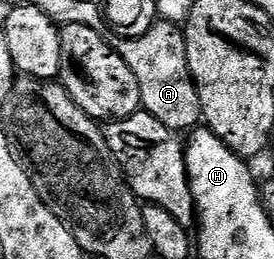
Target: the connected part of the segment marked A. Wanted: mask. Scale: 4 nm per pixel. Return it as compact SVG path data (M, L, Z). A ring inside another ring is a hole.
M160 20L152 25L149 31L145 31L145 35L120 40L117 48L119 54L125 59L125 63L129 63L129 71L133 71L133 76L137 79L137 87L141 87L142 112L153 115L153 119L157 119L157 123L161 123L166 129L172 131L180 131L179 129L191 131L200 124L199 96L187 66L185 39L182 28L178 24Z

